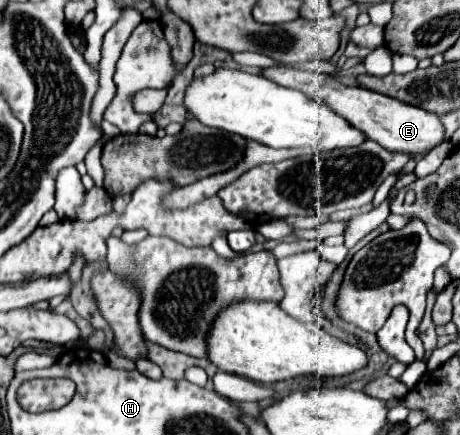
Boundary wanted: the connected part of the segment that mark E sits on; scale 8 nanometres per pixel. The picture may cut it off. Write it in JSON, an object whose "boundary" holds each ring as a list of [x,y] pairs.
{"boundary":[[[270,66],[270,68],[264,68],[262,76],[280,86],[300,90],[314,100],[324,100],[324,104],[328,104],[328,108],[332,108],[338,116],[344,116],[344,120],[348,120],[348,124],[352,124],[366,138],[378,142],[380,146],[384,146],[390,152],[418,154],[418,152],[430,150],[442,142],[444,128],[436,114],[416,108],[412,104],[404,104],[396,98],[388,98],[384,94],[378,94],[378,92],[372,92],[372,90],[366,90],[360,86],[344,86],[330,74],[298,70],[292,66]]]}

